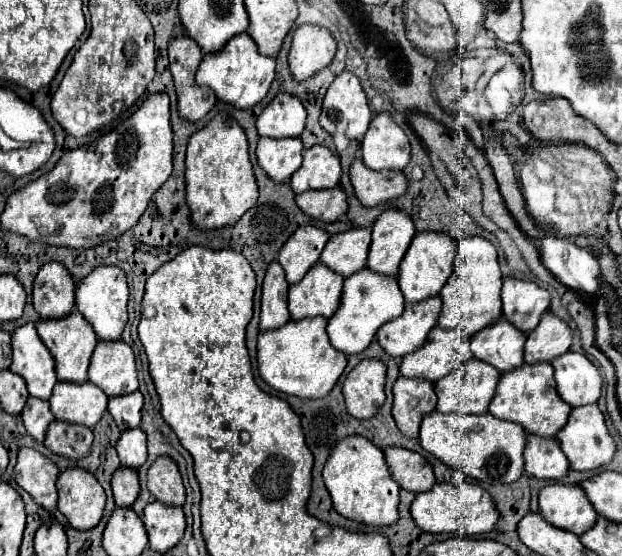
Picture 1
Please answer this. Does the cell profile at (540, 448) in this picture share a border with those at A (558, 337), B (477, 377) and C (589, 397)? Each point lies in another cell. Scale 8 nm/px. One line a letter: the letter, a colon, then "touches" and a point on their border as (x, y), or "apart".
A: apart
B: apart
C: apart

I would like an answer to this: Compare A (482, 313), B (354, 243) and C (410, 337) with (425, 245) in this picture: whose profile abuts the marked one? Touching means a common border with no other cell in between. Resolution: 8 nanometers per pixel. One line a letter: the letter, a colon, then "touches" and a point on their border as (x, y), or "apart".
A: touches (452, 270)
B: apart
C: touches (421, 301)

